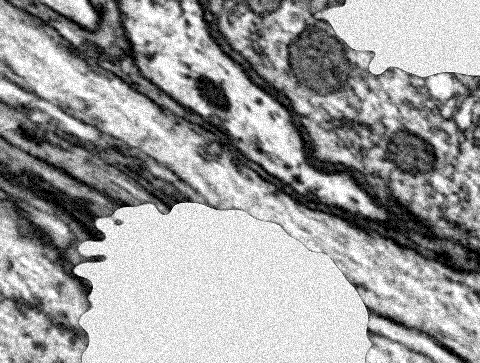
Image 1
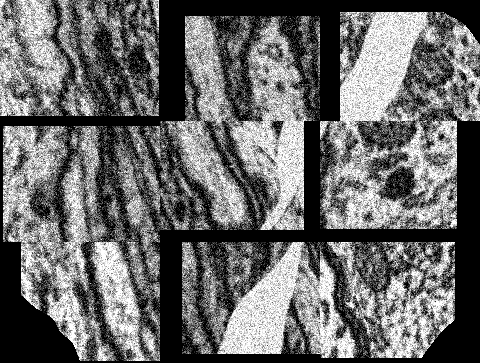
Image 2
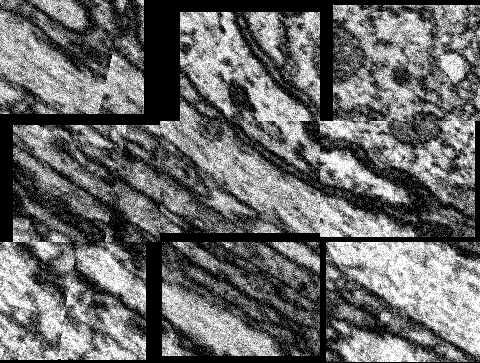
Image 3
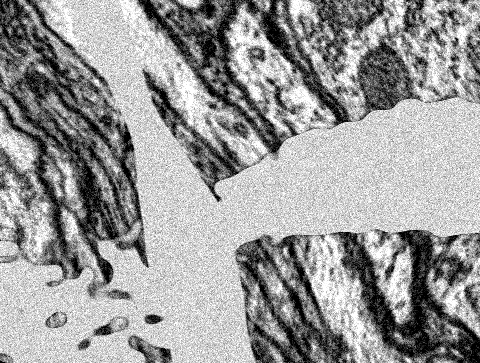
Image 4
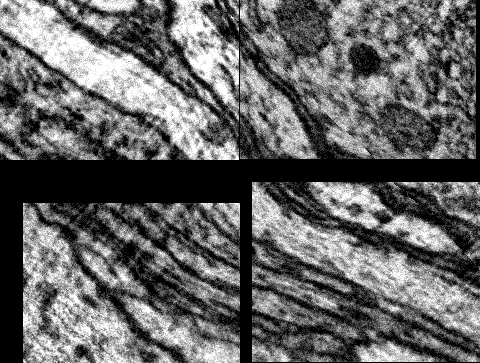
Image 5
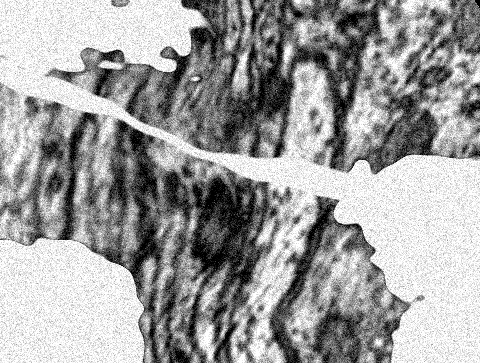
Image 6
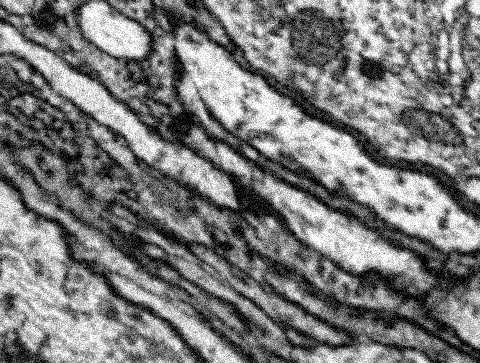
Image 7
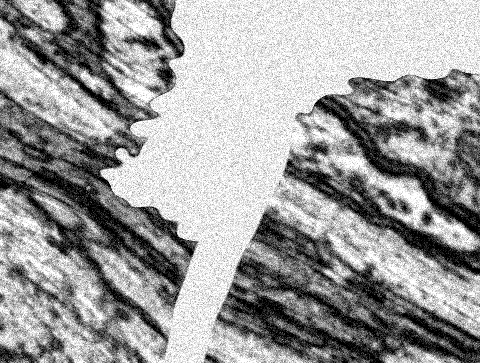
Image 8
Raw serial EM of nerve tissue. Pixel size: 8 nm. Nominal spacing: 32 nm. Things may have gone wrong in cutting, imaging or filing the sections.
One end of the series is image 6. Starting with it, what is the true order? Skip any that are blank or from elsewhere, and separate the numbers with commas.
6, 7, 2, 4, 5, 8, 3, 1

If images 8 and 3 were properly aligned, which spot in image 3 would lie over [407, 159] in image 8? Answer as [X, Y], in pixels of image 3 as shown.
[337, 133]

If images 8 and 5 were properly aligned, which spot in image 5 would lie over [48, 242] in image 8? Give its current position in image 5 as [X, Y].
[81, 300]

